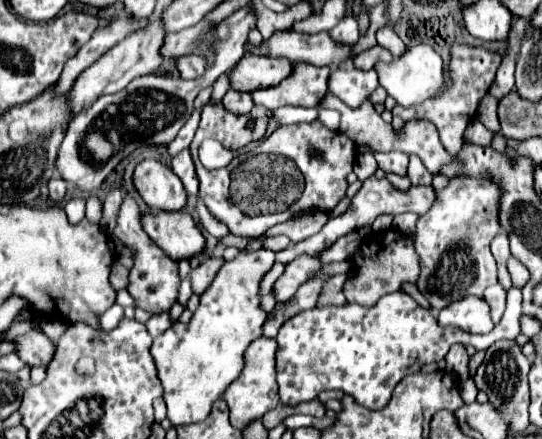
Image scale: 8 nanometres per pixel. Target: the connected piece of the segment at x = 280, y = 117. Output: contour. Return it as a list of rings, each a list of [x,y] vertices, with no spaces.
[[[281,106],[273,110],[273,116],[269,120],[269,132],[272,134],[275,128],[297,124],[297,122],[313,122],[317,120],[317,110],[307,110],[303,106]]]

